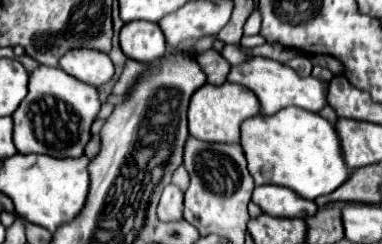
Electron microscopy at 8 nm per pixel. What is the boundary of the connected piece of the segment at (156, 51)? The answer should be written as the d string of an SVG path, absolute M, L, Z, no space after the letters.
M128 22L120 30L122 52L138 62L156 64L166 54L166 40L154 22Z

